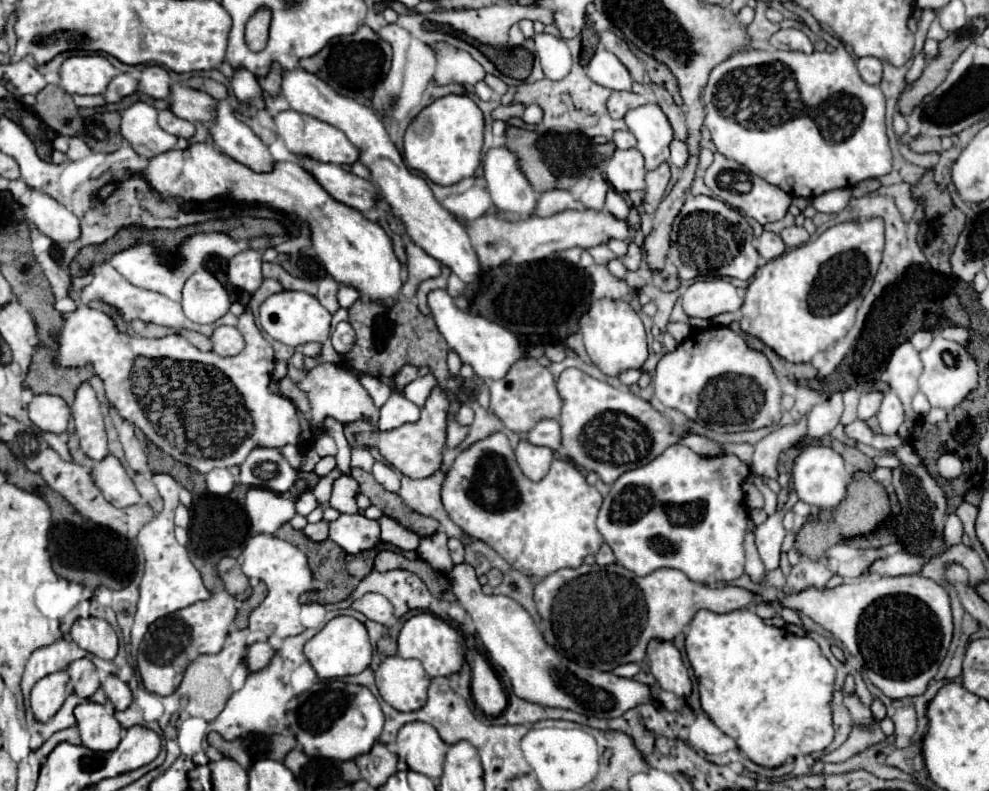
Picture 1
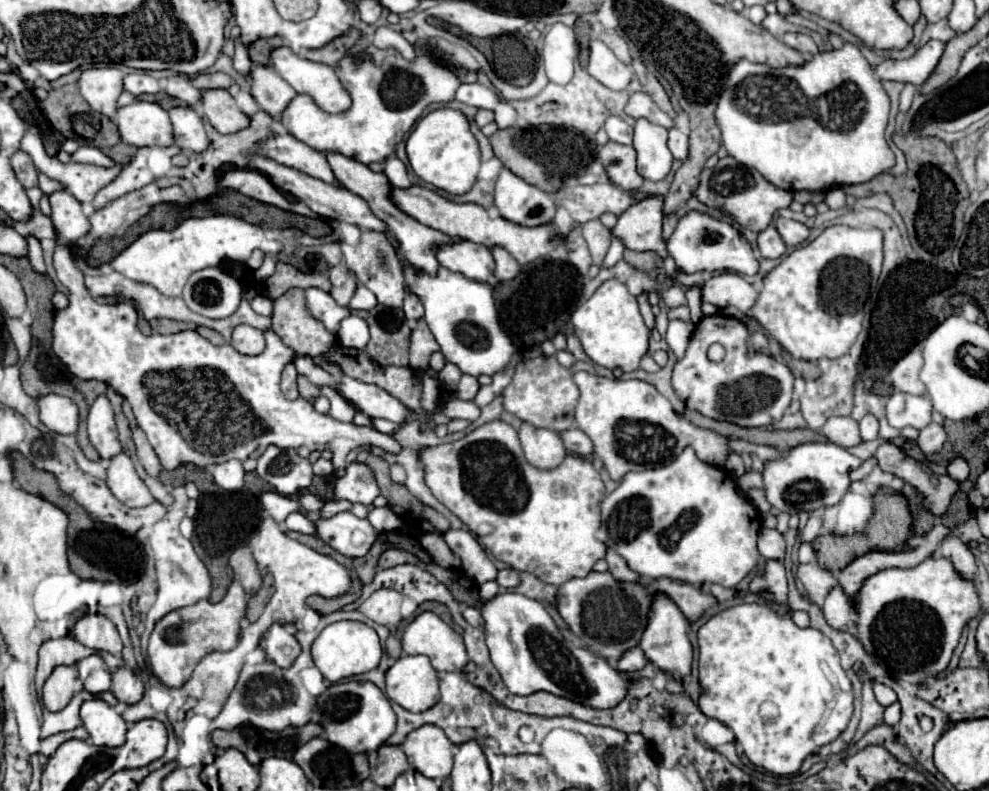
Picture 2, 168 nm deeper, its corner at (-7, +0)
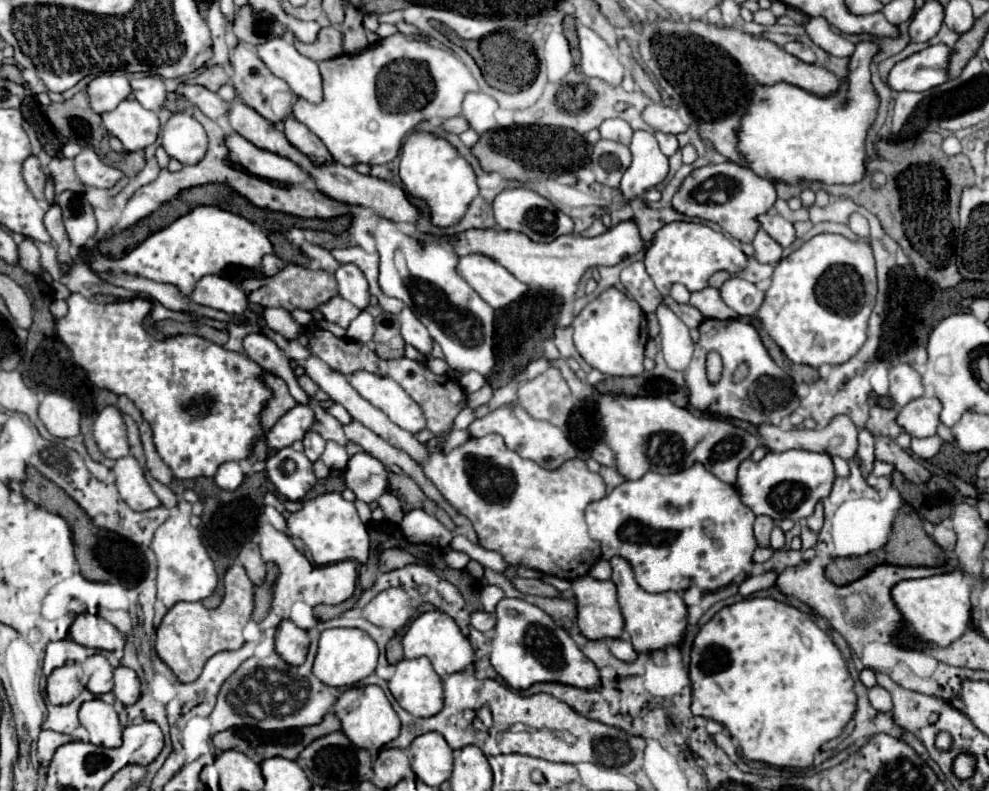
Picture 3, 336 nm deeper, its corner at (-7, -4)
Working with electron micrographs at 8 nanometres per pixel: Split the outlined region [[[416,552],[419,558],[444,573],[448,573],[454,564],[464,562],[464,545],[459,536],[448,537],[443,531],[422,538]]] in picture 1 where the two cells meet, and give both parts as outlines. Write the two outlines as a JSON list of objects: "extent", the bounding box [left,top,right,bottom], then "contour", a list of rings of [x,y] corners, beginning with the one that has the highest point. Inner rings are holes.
[{"extent":[416,531,454,573],"contour":[[[437,531],[433,536],[422,538],[416,552],[419,558],[425,560],[435,570],[448,573],[448,570],[454,566],[448,549],[448,536],[443,531]]]},{"extent":[448,535,464,564],"contour":[[[455,535],[454,537],[448,537],[448,549],[450,558],[454,564],[464,562],[464,545],[459,536]]]}]

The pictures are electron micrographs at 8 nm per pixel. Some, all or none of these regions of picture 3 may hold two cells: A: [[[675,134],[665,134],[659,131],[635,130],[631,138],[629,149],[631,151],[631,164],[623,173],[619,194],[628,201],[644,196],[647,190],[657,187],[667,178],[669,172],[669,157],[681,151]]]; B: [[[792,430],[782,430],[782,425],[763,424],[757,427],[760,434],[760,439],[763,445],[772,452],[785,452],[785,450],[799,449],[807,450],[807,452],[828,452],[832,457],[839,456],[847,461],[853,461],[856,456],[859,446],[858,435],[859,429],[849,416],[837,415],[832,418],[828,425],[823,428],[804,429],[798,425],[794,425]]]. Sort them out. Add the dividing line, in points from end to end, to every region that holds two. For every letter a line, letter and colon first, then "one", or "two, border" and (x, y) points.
A: two, border (654, 132), (654, 138), (659, 149), (668, 157)
B: one

